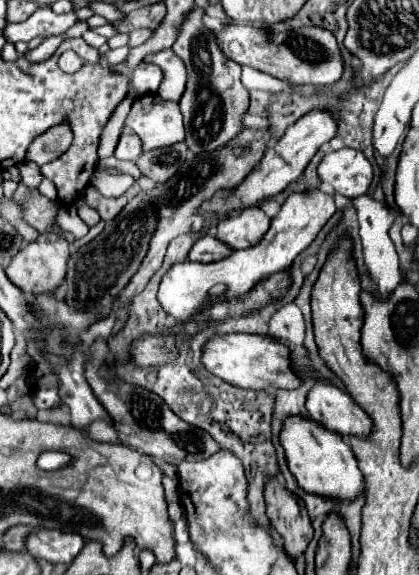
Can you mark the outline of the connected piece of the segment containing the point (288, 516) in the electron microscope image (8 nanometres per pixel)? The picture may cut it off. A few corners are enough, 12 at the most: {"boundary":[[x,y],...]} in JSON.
{"boundary":[[277,476],[265,482],[267,518],[291,558],[313,538],[307,510]]}

